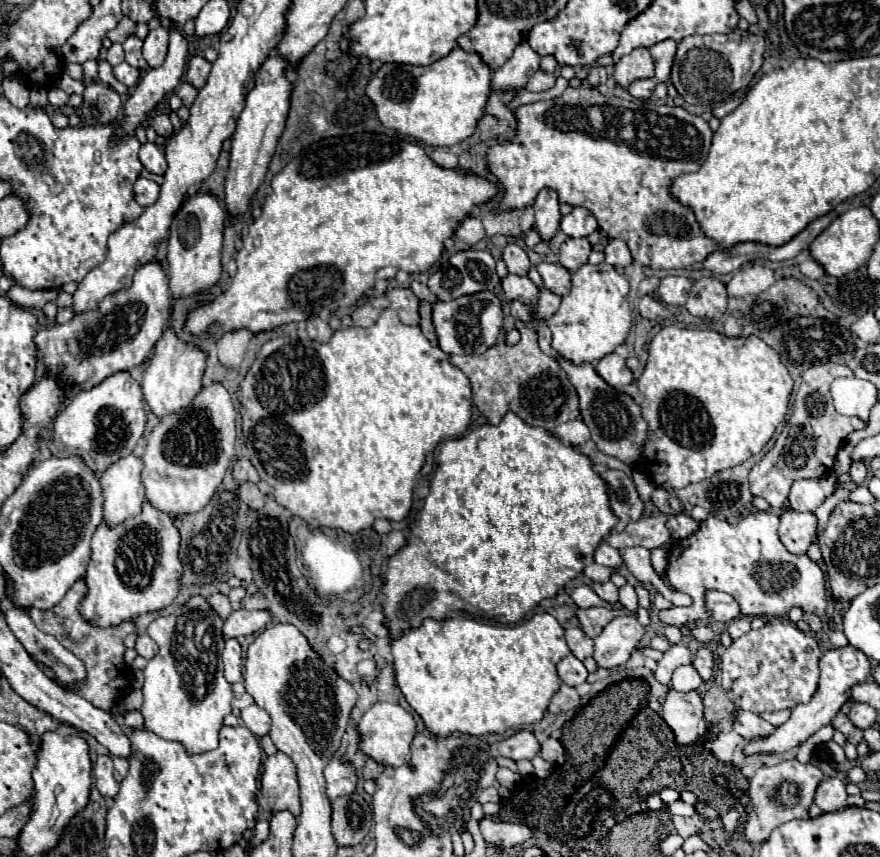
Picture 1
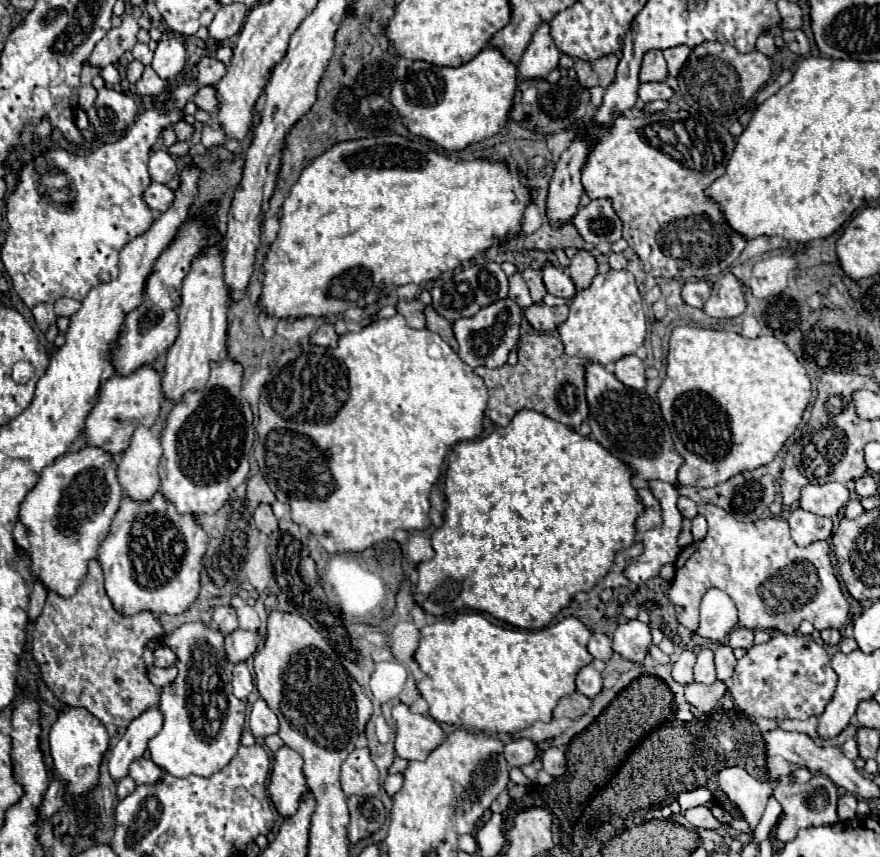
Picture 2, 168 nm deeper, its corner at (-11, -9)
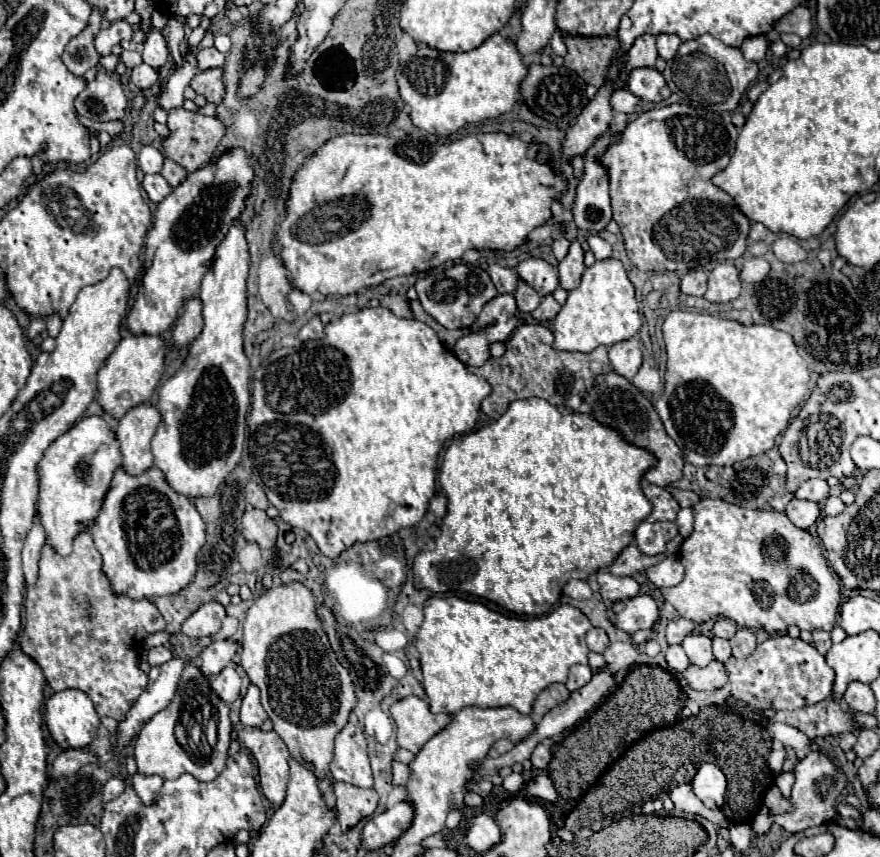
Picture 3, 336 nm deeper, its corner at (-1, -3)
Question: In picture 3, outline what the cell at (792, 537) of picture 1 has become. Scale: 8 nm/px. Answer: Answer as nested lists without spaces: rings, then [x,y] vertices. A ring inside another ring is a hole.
[[[791,499],[787,503],[787,509],[785,509],[787,517],[801,529],[809,529],[811,525],[815,525],[815,521],[819,519],[821,515],[821,509],[817,503],[813,501],[801,501],[801,499]]]

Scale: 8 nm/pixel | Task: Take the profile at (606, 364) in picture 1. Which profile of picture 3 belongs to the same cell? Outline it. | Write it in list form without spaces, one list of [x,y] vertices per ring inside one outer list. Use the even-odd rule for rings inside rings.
[[[631,337],[627,341],[619,341],[619,343],[611,345],[609,347],[609,359],[611,359],[615,373],[623,375],[625,379],[633,379],[633,375],[641,367],[641,359],[643,359],[641,341]]]

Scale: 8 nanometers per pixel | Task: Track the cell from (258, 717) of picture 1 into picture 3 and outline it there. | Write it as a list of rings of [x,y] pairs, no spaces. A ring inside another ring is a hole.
[[[249,685],[247,695],[243,697],[243,705],[241,705],[241,725],[259,727],[265,719],[267,719],[267,711],[263,709],[259,701],[259,689],[255,685]]]

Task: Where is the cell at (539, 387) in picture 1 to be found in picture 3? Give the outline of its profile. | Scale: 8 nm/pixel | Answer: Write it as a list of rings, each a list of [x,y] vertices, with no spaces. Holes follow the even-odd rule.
[[[523,323],[513,331],[507,341],[507,351],[501,357],[489,357],[483,367],[469,367],[473,375],[483,377],[493,389],[493,393],[481,403],[481,411],[493,419],[499,419],[511,401],[529,397],[539,397],[555,407],[569,407],[577,411],[587,393],[587,385],[593,385],[597,375],[611,371],[607,347],[601,345],[591,353],[569,353],[555,351],[551,345],[553,333],[547,327],[539,323]]]

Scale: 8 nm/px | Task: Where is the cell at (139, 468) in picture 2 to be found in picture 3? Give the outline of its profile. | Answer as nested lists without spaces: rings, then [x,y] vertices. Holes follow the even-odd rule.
[[[139,403],[131,407],[119,421],[117,439],[123,453],[123,469],[131,475],[139,475],[153,465],[151,439],[159,425],[159,411],[151,403]]]

